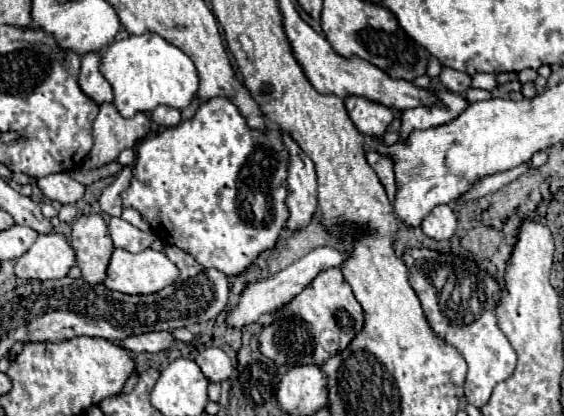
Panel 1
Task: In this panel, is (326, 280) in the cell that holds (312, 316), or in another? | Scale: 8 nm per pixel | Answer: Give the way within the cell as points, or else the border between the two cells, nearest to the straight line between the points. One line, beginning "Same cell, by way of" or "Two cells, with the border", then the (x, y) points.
Same cell, by way of (307, 310), (309, 301)

